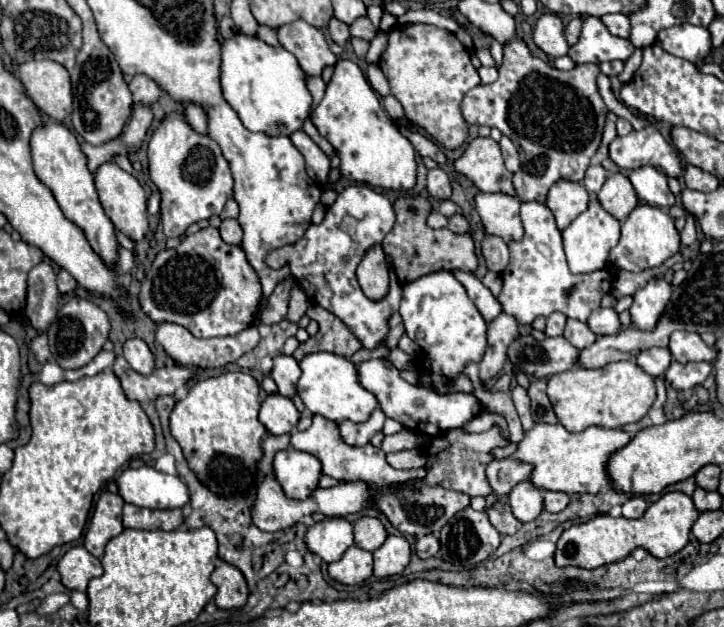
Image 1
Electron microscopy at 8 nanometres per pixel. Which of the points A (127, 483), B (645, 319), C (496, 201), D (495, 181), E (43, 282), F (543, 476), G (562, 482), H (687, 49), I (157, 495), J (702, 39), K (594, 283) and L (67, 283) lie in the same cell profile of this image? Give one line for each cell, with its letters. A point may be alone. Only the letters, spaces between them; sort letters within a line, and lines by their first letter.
A I
B
C
D
E
F G
H J
K
L

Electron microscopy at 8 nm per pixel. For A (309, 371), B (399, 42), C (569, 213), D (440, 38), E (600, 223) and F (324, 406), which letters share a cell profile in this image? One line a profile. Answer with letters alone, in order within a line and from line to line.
A F
B D
C
E

